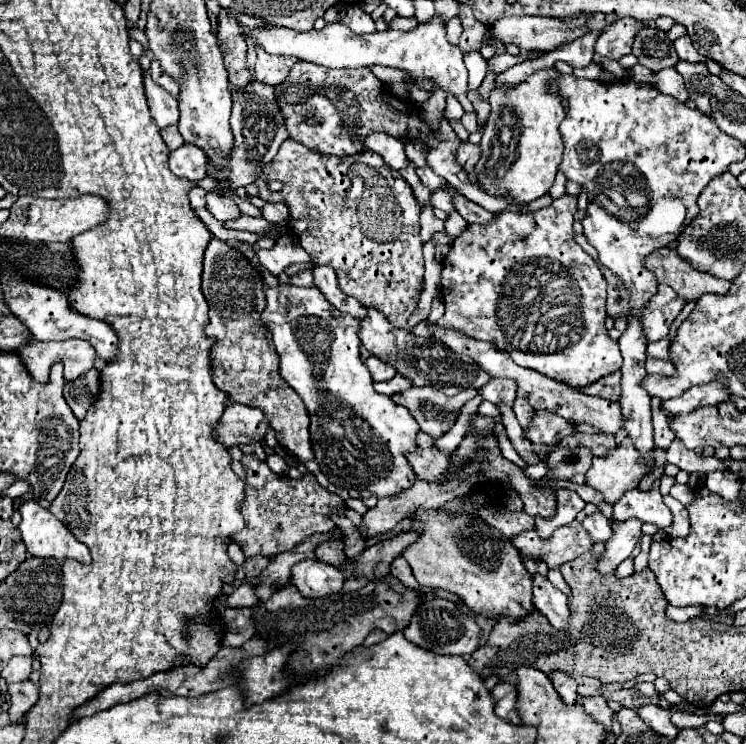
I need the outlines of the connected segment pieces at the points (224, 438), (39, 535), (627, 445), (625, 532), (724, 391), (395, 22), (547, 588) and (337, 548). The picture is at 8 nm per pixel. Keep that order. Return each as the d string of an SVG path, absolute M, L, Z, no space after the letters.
M230 403L228 409L224 409L216 435L218 435L218 441L230 447L230 445L260 441L270 429L272 427L268 419L264 417L262 409L240 405L240 403Z
M24 501L20 505L20 515L22 523L18 529L28 553L36 557L56 557L58 561L68 557L82 563L92 561L90 549L86 549L86 545L78 541L72 531L38 501Z
M626 439L606 457L594 457L594 463L586 473L586 485L602 493L608 505L614 505L626 491L638 487L652 463L654 457L650 457L650 461L642 461L632 441Z
M628 519L624 523L614 523L614 535L606 543L606 549L596 563L596 571L600 575L612 573L626 557L630 557L636 541L642 535L640 527L642 527L642 521L638 521L638 519Z
M716 375L716 379L712 379L708 385L694 385L690 389L686 389L680 397L664 401L662 409L668 415L690 413L690 409L694 409L698 405L718 405L728 399L730 399L728 381L724 375Z
M394 17L390 21L390 29L400 29L400 31L410 31L418 27L418 21L412 17L412 19L406 19L406 17Z
M534 575L534 605L538 611L542 611L550 625L562 633L568 631L570 625L570 609L568 609L568 597L558 591L546 577Z
M328 539L316 545L316 559L332 565L342 565L346 563L346 553L344 553L344 541L342 539Z

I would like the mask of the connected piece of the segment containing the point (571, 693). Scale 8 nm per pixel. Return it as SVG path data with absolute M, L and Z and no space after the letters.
M554 673L552 675L552 683L554 683L554 689L558 691L562 703L566 707L572 707L578 693L576 693L576 681L572 677L568 677L566 673Z

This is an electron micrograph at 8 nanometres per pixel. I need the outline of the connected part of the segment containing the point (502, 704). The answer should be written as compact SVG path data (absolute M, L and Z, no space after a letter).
M498 683L498 685L490 691L490 695L492 695L494 703L496 703L494 713L496 713L498 717L502 717L504 721L518 725L520 719L518 719L518 715L516 715L516 695L518 695L518 693L516 693L516 687L510 685L510 683Z

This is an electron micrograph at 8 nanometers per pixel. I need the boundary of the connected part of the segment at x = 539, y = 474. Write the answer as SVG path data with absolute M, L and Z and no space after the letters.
M538 463L538 465L528 465L528 467L524 469L524 473L526 473L528 479L538 481L538 479L542 479L542 477L548 473L548 469L546 469L546 463Z

